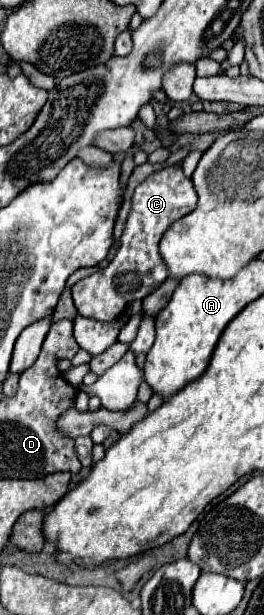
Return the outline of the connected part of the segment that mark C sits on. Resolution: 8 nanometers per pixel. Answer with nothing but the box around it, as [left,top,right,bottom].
[71,165,197,323]

